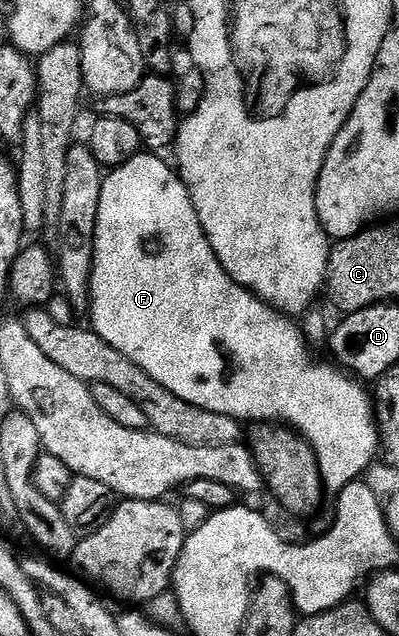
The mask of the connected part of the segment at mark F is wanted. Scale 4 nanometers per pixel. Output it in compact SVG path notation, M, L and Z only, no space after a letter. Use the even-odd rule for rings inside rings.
M140 151L129 163L118 165L103 178L103 208L97 215L97 231L95 232L95 254L91 268L91 300L89 302L90 324L97 335L109 343L109 347L117 347L121 355L125 355L145 375L149 375L161 387L173 391L185 403L193 403L193 407L201 407L205 411L213 411L217 415L229 415L240 423L282 423L302 435L313 447L319 460L319 470L323 476L324 486L328 490L338 491L349 483L360 480L367 469L377 461L380 452L380 431L376 425L376 416L372 398L362 384L350 373L334 363L318 365L316 354L307 348L300 326L292 318L278 313L271 306L259 300L255 294L241 287L227 274L225 267L217 259L205 231L201 227L201 219L193 207L193 199L185 187L182 176L175 173L162 161L162 156L151 151Z

